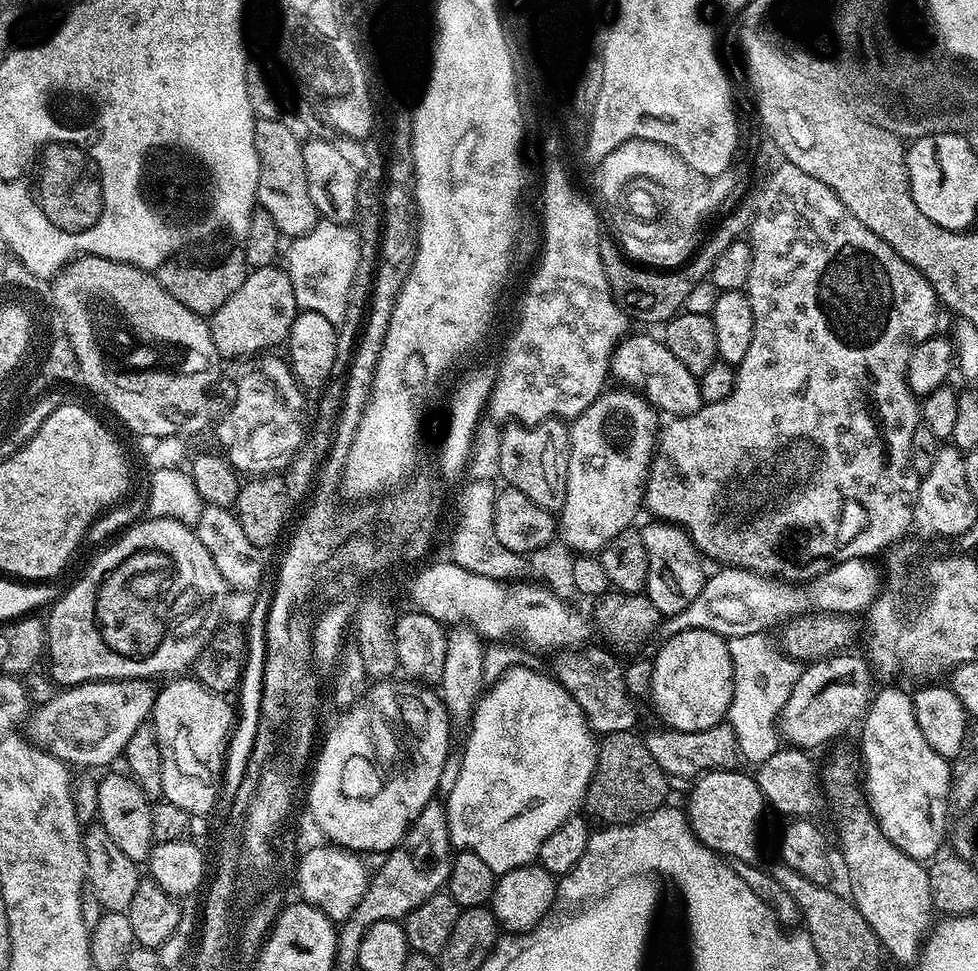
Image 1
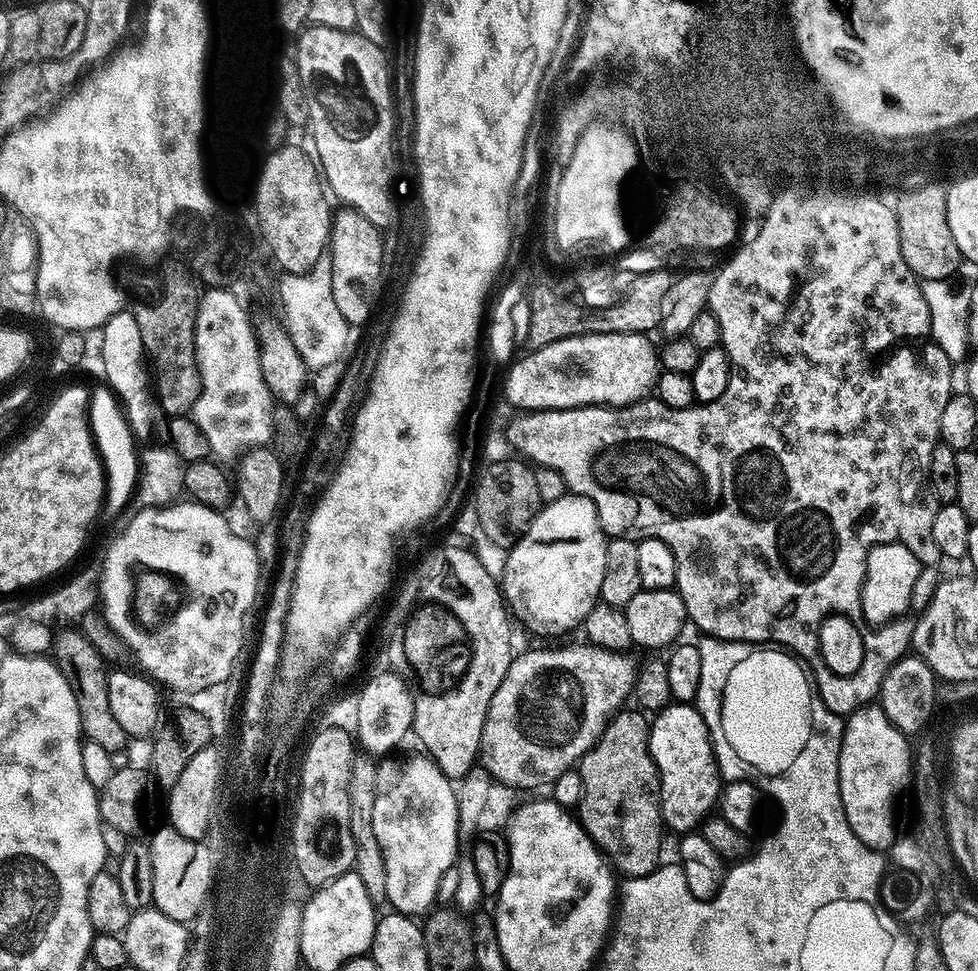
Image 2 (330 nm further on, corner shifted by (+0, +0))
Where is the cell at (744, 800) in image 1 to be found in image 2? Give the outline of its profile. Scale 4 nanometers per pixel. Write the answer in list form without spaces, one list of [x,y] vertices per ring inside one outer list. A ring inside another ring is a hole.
[[[673,702],[655,713],[648,730],[650,754],[660,772],[660,815],[676,834],[699,829],[706,817],[717,807],[722,791],[722,773],[716,764],[711,734],[695,706]]]

